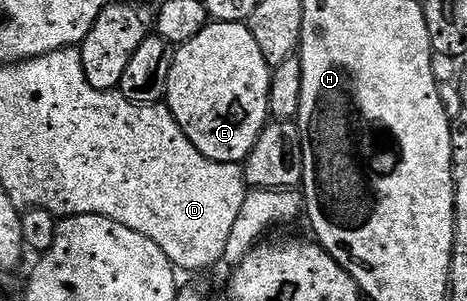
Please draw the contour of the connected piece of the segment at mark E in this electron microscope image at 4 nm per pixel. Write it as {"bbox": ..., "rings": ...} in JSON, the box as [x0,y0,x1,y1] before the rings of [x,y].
{"bbox":[164,21,272,165],"rings":[[[214,21],[207,24],[191,41],[177,46],[168,66],[170,69],[166,80],[164,104],[170,109],[184,135],[188,135],[196,151],[200,151],[200,155],[208,159],[223,161],[229,165],[245,162],[272,117],[272,66],[264,51],[260,51],[260,43],[256,43],[249,24],[241,21]]]}

